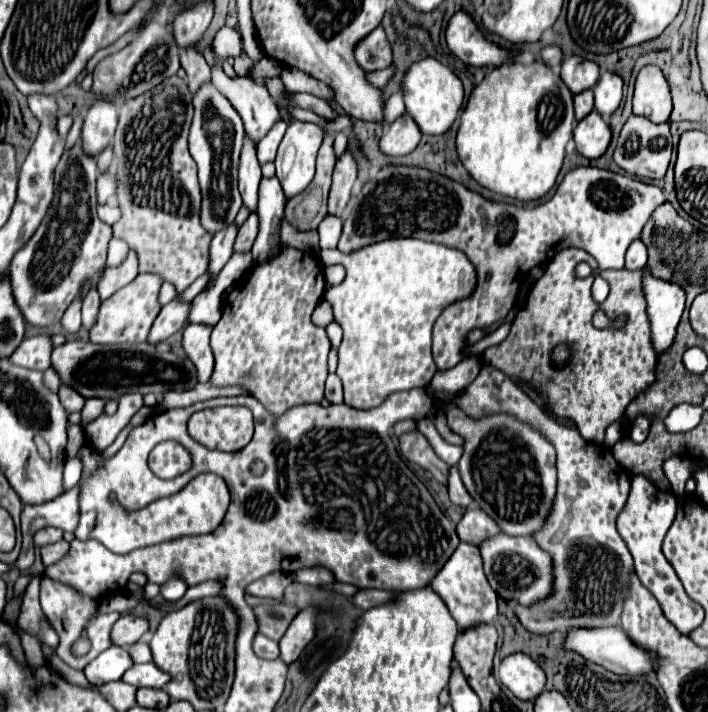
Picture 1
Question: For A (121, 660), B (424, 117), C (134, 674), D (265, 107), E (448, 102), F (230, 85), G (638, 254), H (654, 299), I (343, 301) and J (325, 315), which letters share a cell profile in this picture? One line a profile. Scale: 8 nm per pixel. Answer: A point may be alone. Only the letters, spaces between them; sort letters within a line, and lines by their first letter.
A
B E
C
D F
G
H
I
J

